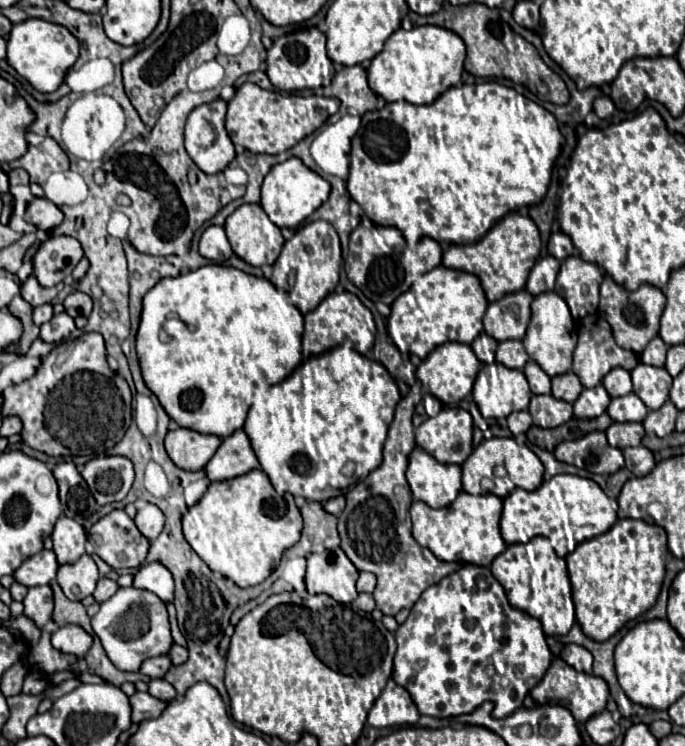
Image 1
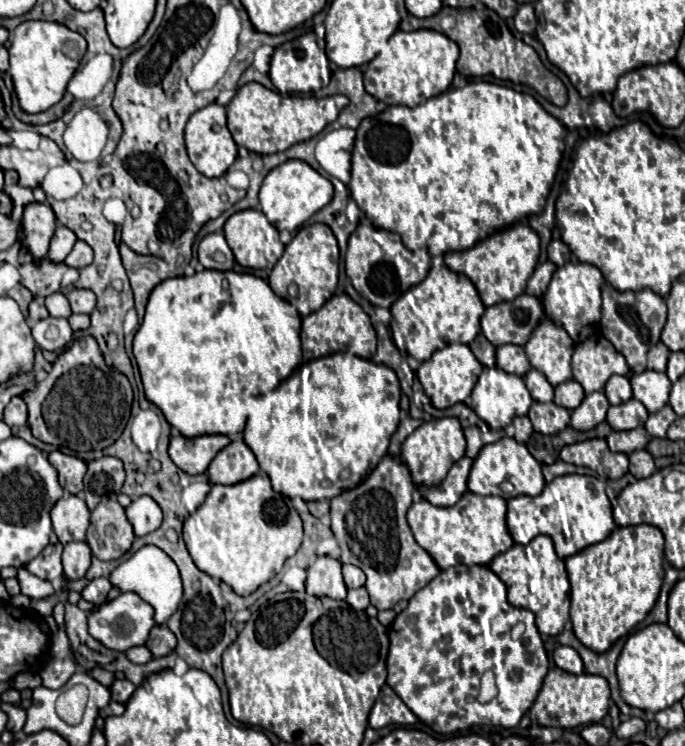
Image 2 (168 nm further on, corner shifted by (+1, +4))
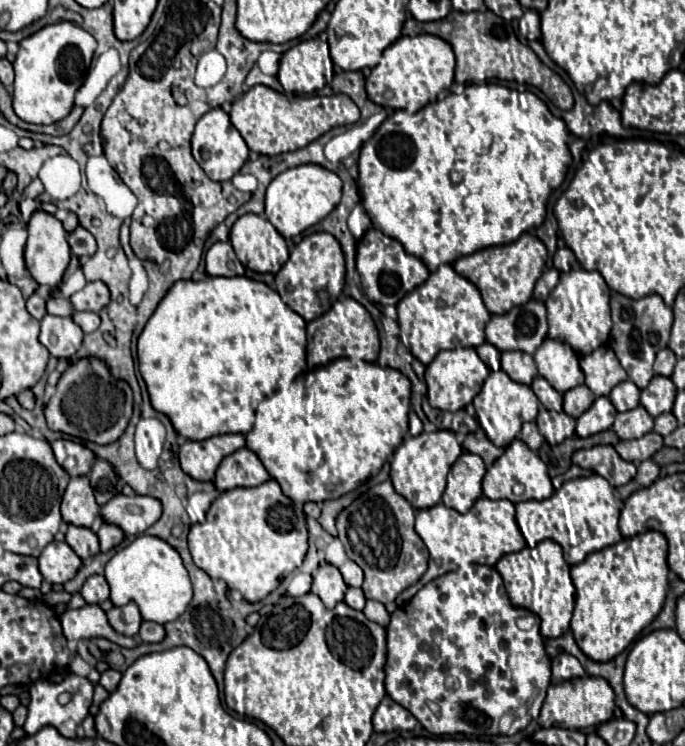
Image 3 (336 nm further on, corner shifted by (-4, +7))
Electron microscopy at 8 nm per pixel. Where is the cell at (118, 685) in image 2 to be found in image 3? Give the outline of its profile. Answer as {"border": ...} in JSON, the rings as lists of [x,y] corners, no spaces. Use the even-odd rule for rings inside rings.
{"border":[[[105,670],[105,672],[101,674],[101,680],[99,680],[99,684],[101,684],[107,692],[117,690],[119,682],[121,682],[121,672],[119,672],[119,670]]]}

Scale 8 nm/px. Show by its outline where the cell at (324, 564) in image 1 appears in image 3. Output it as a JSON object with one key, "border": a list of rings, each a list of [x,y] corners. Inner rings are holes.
{"border":[[[323,562],[323,564],[317,568],[317,572],[313,574],[311,592],[317,594],[327,608],[333,608],[337,602],[341,602],[341,600],[345,598],[345,590],[347,590],[347,588],[349,588],[349,586],[345,584],[339,568],[333,566],[333,564]]]}

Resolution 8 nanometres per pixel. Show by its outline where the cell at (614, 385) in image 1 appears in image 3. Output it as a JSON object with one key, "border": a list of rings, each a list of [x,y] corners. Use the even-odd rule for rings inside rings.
{"border":[[[625,380],[625,382],[619,382],[619,384],[611,390],[609,398],[611,398],[613,406],[615,406],[619,412],[625,412],[625,410],[631,410],[631,408],[635,408],[635,406],[639,404],[639,388],[637,388],[633,382]]]}

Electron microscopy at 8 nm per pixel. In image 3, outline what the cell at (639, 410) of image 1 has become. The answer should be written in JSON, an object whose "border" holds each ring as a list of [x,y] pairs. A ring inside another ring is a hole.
{"border":[[[637,406],[633,410],[619,412],[615,416],[613,430],[617,432],[617,436],[621,440],[641,438],[643,434],[647,434],[647,432],[653,430],[653,418],[651,418],[651,414],[643,406]]]}

